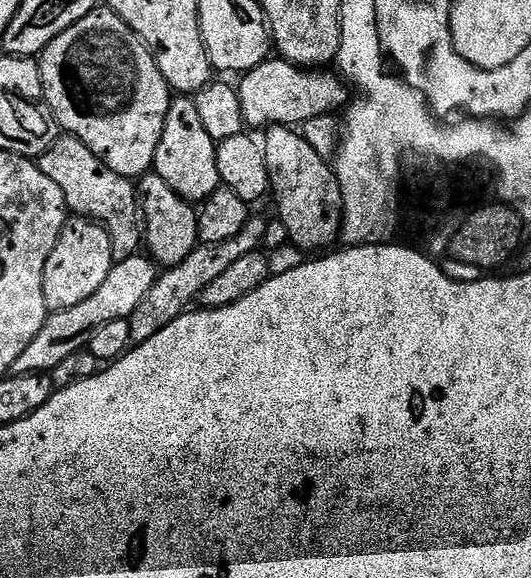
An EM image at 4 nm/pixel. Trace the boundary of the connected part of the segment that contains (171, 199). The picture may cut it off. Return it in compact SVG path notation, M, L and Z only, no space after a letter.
M153 172L137 179L138 205L144 227L144 250L159 267L180 264L200 245L198 241L198 210L179 194L172 192L164 180Z

